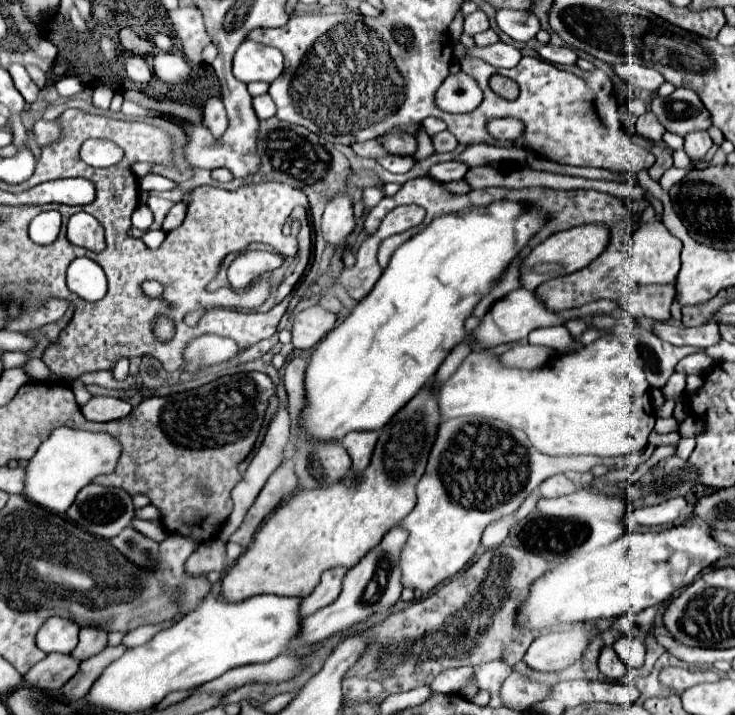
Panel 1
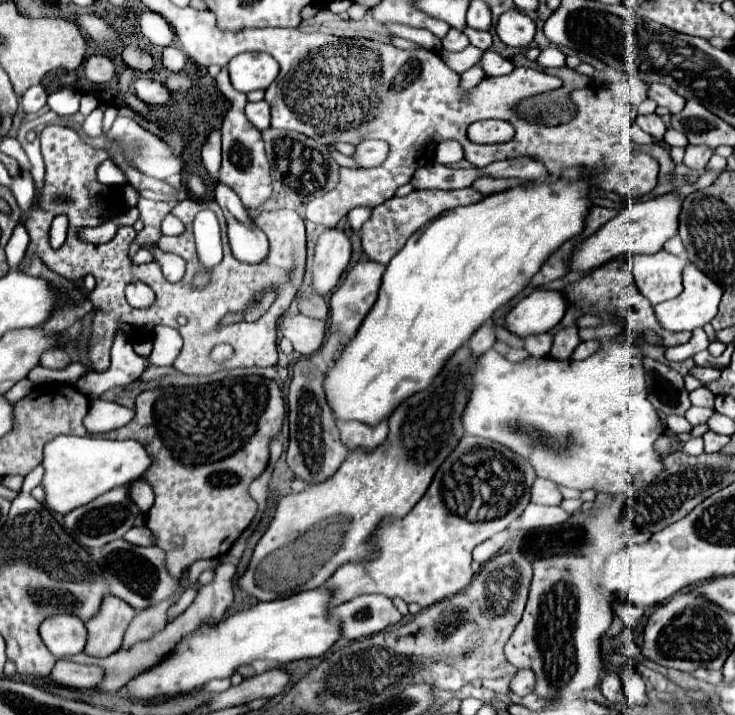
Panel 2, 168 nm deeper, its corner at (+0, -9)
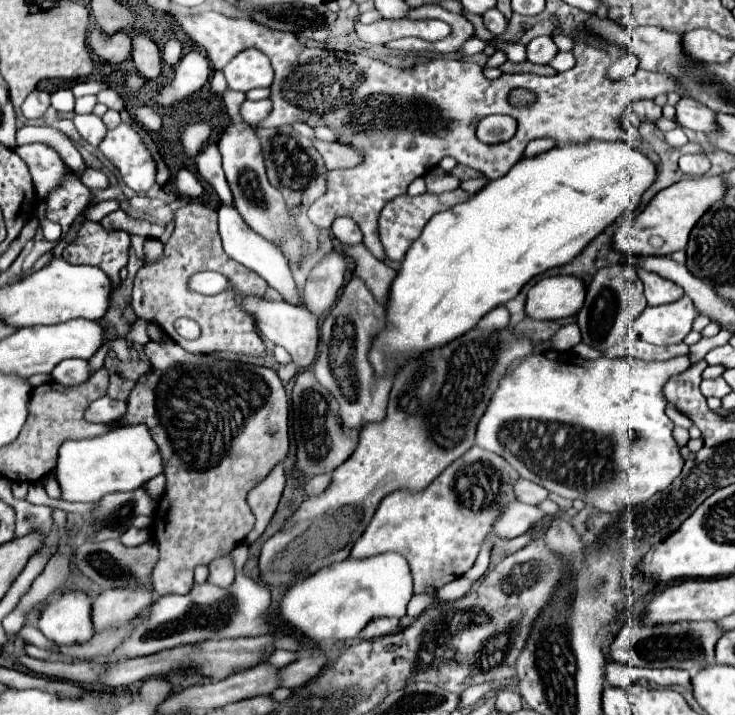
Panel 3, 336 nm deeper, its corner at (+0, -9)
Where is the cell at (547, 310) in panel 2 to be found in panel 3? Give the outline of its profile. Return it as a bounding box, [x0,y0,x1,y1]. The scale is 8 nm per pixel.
[525,276,585,320]

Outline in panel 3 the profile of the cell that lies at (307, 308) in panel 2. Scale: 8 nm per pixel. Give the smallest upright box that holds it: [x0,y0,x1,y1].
[219,204,303,308]

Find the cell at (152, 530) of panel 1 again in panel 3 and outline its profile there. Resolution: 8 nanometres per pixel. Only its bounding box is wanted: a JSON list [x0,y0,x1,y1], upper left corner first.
[121,528,149,546]

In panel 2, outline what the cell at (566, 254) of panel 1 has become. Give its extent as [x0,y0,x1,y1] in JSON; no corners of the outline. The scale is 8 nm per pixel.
[571,192,683,270]

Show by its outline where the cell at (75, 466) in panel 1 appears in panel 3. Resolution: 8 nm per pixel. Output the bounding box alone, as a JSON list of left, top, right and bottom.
[55,424,161,502]

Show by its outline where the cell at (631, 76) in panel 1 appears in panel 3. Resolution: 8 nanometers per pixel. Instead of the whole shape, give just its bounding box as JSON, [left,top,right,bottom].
[675,96,717,132]

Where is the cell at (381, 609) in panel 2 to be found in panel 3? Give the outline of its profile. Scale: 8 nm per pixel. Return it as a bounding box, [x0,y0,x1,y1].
[361,618,399,638]

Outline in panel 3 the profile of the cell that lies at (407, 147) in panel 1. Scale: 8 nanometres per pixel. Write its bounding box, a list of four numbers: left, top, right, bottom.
[313,140,363,170]

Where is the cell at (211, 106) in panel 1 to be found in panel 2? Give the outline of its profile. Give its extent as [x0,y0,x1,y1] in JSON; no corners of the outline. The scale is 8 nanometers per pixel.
[201,130,221,182]

